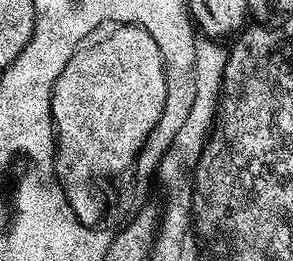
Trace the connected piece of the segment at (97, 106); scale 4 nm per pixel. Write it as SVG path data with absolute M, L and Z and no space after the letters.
M103 17L103 21L95 21L79 41L75 41L75 49L71 49L71 57L63 61L63 69L55 73L55 81L51 81L51 93L47 93L47 121L51 121L51 177L55 177L55 189L63 193L63 205L71 209L71 217L75 217L75 225L79 229L87 229L87 233L107 233L107 242L123 230L124 225L144 208L143 201L149 196L149 190L144 185L139 185L139 163L141 154L148 148L149 135L155 133L157 126L164 124L167 116L167 105L171 101L169 95L170 79L163 63L163 53L159 47L147 37L143 21L141 23L127 23L117 21L115 17Z

